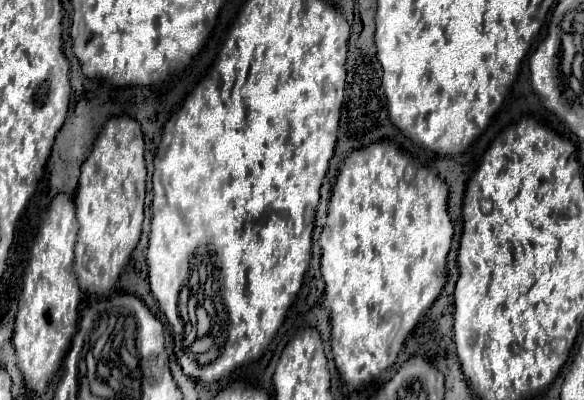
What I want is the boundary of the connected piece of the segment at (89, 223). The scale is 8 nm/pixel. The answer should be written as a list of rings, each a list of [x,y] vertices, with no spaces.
[[[126,114],[110,118],[98,134],[90,156],[82,164],[80,182],[74,194],[78,220],[74,272],[84,292],[96,296],[112,294],[114,284],[140,238],[146,196],[144,184],[146,162],[140,122]]]

